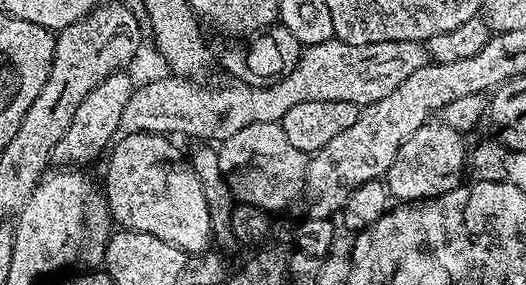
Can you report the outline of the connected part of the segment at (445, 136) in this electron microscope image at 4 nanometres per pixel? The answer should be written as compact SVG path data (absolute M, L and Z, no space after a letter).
M434 119L422 125L420 131L404 142L404 147L396 155L392 167L388 167L384 178L390 196L398 203L426 201L429 197L439 197L463 184L462 172L468 169L467 138L452 127Z

